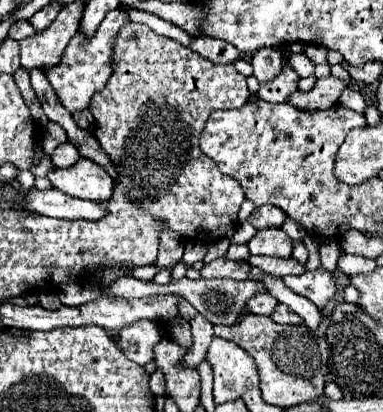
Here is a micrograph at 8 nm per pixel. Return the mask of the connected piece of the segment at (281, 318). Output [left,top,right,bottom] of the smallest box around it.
[270,304,302,324]

